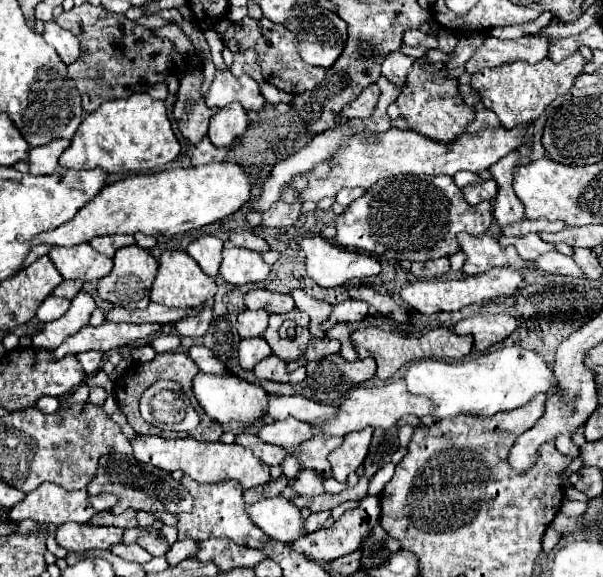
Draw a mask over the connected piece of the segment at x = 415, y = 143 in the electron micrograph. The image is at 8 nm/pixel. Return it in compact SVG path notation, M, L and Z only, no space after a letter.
M517 126L517 128L485 128L475 134L461 134L453 142L439 142L433 138L427 138L415 130L401 130L391 128L387 130L377 142L359 142L353 138L347 148L337 152L333 156L333 170L327 180L319 180L313 174L307 174L309 186L301 192L301 200L313 200L319 202L325 196L335 196L341 188L363 188L369 190L379 178L395 176L395 174L445 174L453 176L459 170L469 172L481 172L485 168L491 168L495 162L499 162L509 152L517 150L527 140L527 132L531 126Z

